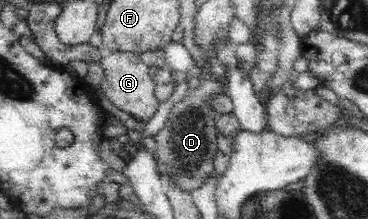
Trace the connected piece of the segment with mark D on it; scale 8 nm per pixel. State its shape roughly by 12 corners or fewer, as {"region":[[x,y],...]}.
{"region":[[198,78],[156,134],[162,179],[197,190],[214,172],[221,91]]}

